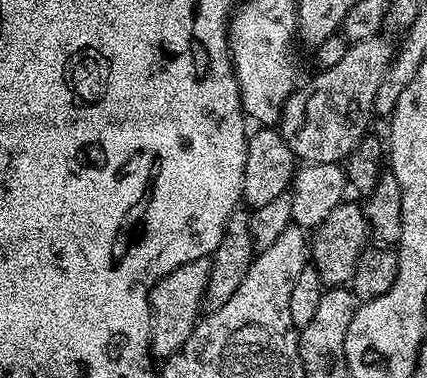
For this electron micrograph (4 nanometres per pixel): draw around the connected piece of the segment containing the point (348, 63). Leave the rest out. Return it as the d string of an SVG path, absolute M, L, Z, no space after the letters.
M379 34L353 41L336 66L315 71L315 76L306 85L295 87L294 93L288 97L282 107L280 131L299 161L306 164L345 161L371 131L370 116L375 115L376 90L380 90L380 82L396 51L395 41L384 37Z

